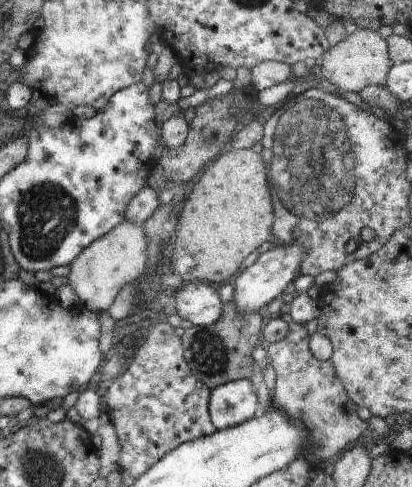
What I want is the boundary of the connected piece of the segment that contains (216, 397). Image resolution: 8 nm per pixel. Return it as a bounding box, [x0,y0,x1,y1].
[208,379,262,431]

